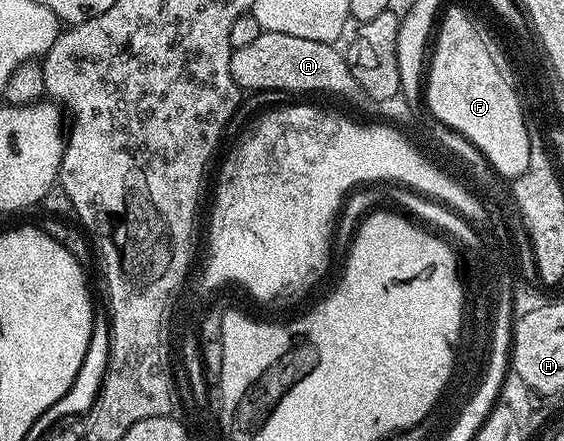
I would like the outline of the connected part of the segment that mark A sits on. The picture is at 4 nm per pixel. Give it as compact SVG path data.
M260 30L253 45L232 51L229 69L233 73L233 81L237 81L244 92L332 91L335 95L343 95L355 87L355 78L351 76L344 52L336 44L289 37L289 33Z

